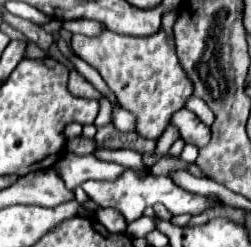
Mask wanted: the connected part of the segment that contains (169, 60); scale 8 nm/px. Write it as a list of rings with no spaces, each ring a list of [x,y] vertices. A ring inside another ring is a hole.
[[[104,30],[96,38],[76,34],[72,38],[72,50],[100,72],[108,88],[116,94],[120,106],[136,116],[136,132],[144,138],[160,138],[170,124],[170,116],[184,108],[184,100],[192,96],[192,84],[180,70],[174,40],[166,38],[164,30],[150,38],[118,36],[110,30]]]

